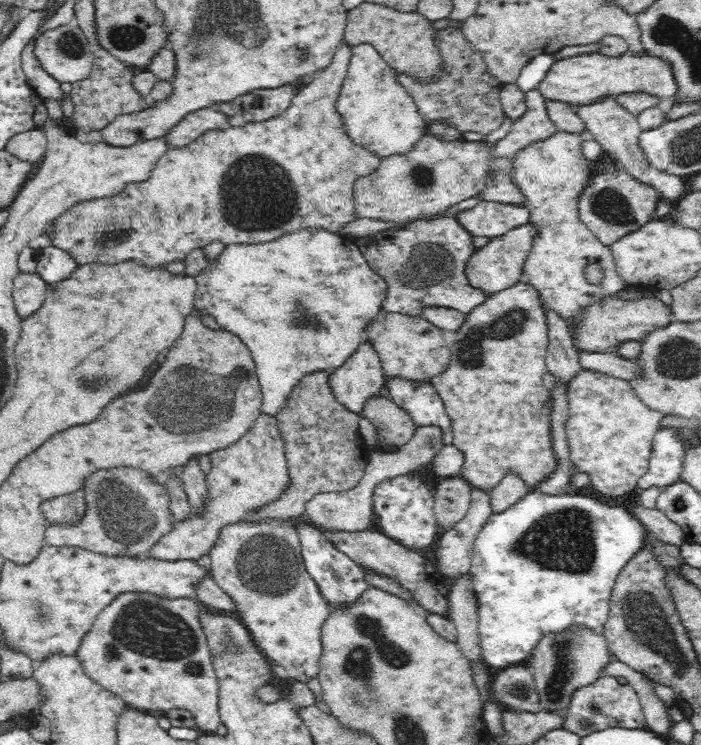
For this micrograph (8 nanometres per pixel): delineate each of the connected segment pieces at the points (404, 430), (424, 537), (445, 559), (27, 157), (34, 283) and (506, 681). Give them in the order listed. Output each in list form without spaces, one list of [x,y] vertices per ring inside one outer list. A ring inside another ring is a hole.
[[[380,393],[367,396],[357,415],[373,426],[373,450],[384,455],[401,452],[419,427],[408,409],[402,408],[392,397]]]
[[[408,474],[396,476],[390,482],[378,484],[375,498],[375,516],[380,531],[412,550],[430,548],[438,538],[439,524],[435,513],[435,498],[426,486],[415,476]]]
[[[474,488],[471,497],[466,516],[455,522],[438,543],[436,562],[446,577],[469,572],[476,538],[488,518],[495,513],[491,491]]]
[[[35,130],[19,132],[8,138],[4,143],[3,150],[16,160],[22,162],[36,162],[45,154],[47,138],[44,132]]]
[[[19,272],[12,283],[12,297],[20,318],[40,308],[46,297],[48,283],[36,273]]]
[[[526,663],[495,671],[491,682],[494,700],[505,704],[510,710],[539,712],[539,698],[531,673],[532,670],[526,667]]]

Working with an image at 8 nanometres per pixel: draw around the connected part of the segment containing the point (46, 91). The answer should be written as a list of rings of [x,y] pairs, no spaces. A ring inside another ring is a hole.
[[[32,35],[24,45],[20,53],[20,66],[27,78],[28,84],[38,93],[42,99],[50,98],[56,104],[66,102],[66,92],[62,90],[60,81],[56,80],[42,65],[38,53],[36,53],[38,36]]]

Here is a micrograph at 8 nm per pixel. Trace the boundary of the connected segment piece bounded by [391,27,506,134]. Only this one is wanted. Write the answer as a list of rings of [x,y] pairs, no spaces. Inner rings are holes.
[[[440,28],[431,34],[439,63],[437,73],[424,79],[412,71],[391,67],[392,76],[415,106],[417,115],[428,124],[454,126],[460,133],[474,130],[488,134],[502,124],[506,116],[500,102],[503,82],[490,73],[480,52],[464,38],[458,28]]]

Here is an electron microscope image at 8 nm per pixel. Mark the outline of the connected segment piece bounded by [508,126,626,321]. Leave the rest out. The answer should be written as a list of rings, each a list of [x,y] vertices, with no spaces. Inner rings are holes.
[[[586,126],[579,131],[556,128],[550,136],[529,142],[522,148],[516,149],[508,160],[511,170],[508,172],[509,178],[532,208],[530,222],[536,222],[542,226],[542,233],[534,240],[532,253],[528,256],[524,277],[532,281],[541,293],[544,307],[564,321],[575,319],[594,304],[598,305],[614,299],[620,290],[626,288],[617,275],[611,248],[600,243],[591,230],[582,223],[577,208],[578,202],[575,201],[583,184],[592,178],[590,176],[592,162],[584,155],[584,149],[582,149],[582,144],[592,139],[592,132]],[[589,264],[596,264],[604,271],[600,284],[588,283],[584,278],[584,270]]]

